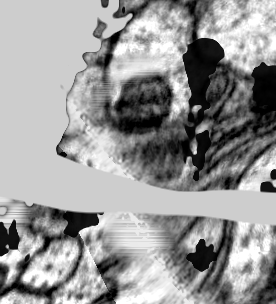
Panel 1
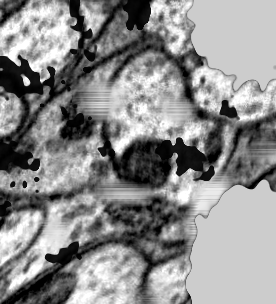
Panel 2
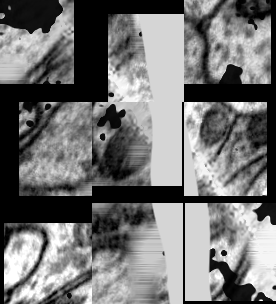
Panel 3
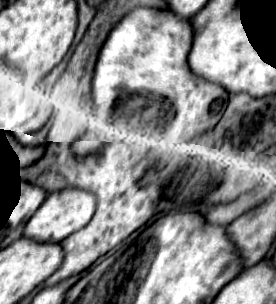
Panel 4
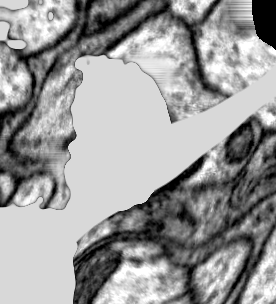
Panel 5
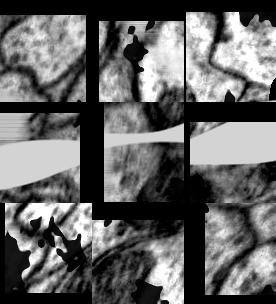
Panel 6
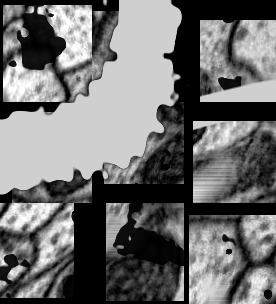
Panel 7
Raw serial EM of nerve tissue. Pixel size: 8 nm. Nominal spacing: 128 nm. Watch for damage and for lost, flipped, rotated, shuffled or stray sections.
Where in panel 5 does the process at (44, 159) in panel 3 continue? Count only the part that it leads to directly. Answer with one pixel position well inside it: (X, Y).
(57, 117)

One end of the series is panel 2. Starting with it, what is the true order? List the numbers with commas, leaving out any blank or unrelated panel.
2, 3, 5, 1, 4, 6, 7

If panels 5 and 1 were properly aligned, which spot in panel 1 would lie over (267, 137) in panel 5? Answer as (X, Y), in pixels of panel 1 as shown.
(239, 93)

